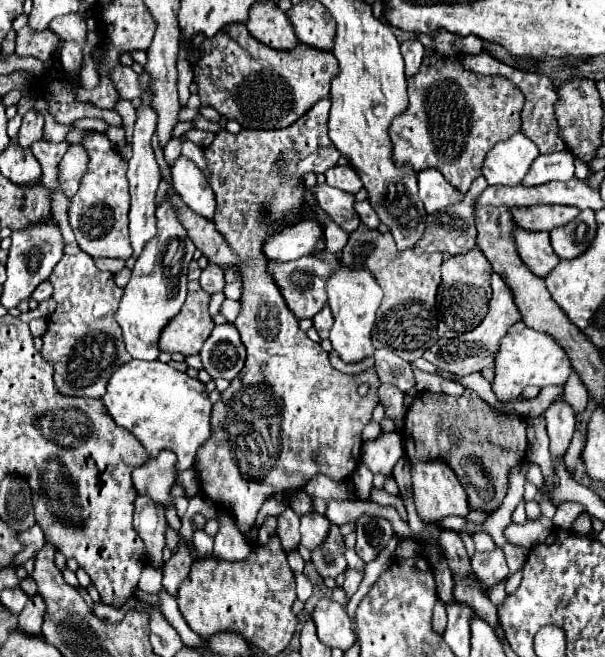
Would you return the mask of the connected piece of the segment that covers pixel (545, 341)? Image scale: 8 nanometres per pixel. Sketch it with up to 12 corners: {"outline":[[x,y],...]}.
{"outline":[[549,333],[503,337],[493,391],[565,385],[573,371]]}

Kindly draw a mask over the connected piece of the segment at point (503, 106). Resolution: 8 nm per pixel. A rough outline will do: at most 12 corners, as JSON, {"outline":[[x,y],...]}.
{"outline":[[451,33],[407,79],[393,161],[459,191],[521,131],[523,93]]}

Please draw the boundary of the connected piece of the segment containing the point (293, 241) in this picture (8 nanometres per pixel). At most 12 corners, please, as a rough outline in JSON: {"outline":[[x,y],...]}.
{"outline":[[301,221],[267,239],[275,261],[315,255],[325,245],[319,221]]}

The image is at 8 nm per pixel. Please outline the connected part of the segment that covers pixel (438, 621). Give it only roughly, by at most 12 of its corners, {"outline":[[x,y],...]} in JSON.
{"outline":[[445,601],[435,603],[433,627],[443,633],[447,625]]}

